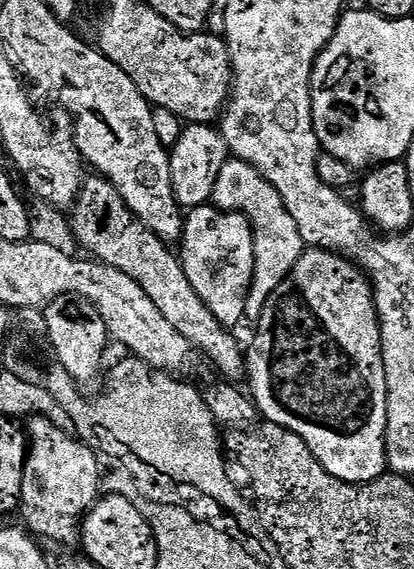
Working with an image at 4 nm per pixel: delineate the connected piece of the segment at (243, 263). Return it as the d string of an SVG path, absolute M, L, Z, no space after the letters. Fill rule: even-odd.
M211 204L191 207L184 220L184 236L178 243L178 257L190 288L202 296L202 304L214 312L223 326L236 328L245 321L246 300L254 276L254 236L245 214L220 210Z

